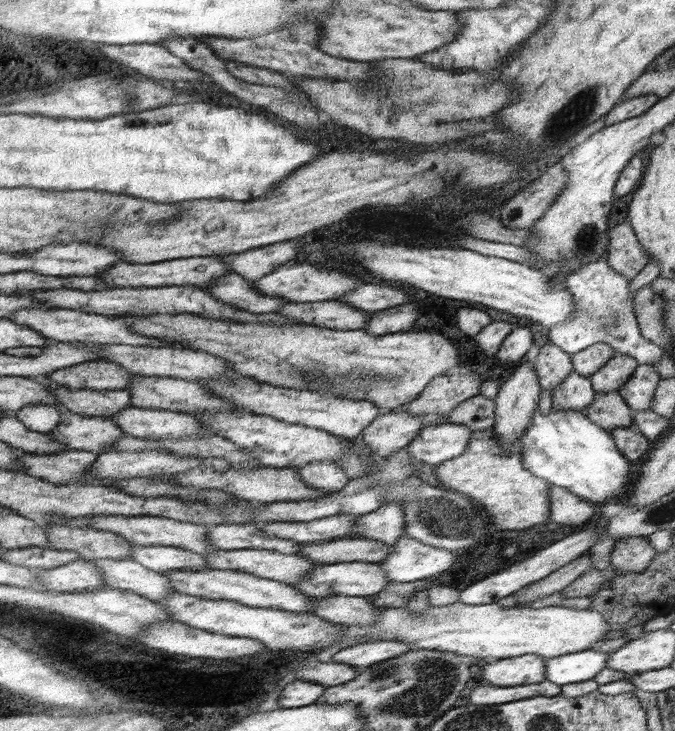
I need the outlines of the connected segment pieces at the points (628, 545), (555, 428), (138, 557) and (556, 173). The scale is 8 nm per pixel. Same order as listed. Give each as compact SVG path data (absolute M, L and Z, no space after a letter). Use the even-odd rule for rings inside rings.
M627 537L616 541L610 556L610 566L622 572L644 572L656 552L648 537Z
M554 408L546 415L539 412L534 414L532 425L525 431L520 438L525 452L522 456L524 466L534 476L542 477L549 481L553 486L561 486L566 490L572 491L582 500L603 506L606 502L612 502L620 498L622 494L628 492L630 486L630 472L632 464L630 460L624 458L620 450L616 447L612 436L608 431L602 429L600 425L594 424L589 418L580 412L575 411L556 411Z
M132 544L132 559L154 572L188 570L200 572L210 568L210 563L198 552L190 552L176 546L138 546Z
M558 161L501 206L500 223L512 229L532 228L558 199L566 182L568 173Z

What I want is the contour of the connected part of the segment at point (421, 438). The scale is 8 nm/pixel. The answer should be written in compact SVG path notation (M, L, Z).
M462 424L426 425L407 447L408 454L436 467L461 456L470 443L472 431Z

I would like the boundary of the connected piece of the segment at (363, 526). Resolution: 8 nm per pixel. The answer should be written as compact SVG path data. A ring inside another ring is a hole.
M390 501L380 506L378 510L359 517L355 527L354 537L368 540L378 540L387 544L397 542L405 535L406 520L404 505L398 501Z

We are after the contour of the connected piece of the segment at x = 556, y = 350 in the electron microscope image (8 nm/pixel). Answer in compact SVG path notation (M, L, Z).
M551 342L540 348L532 365L536 369L540 387L550 392L562 384L573 371L572 355Z

